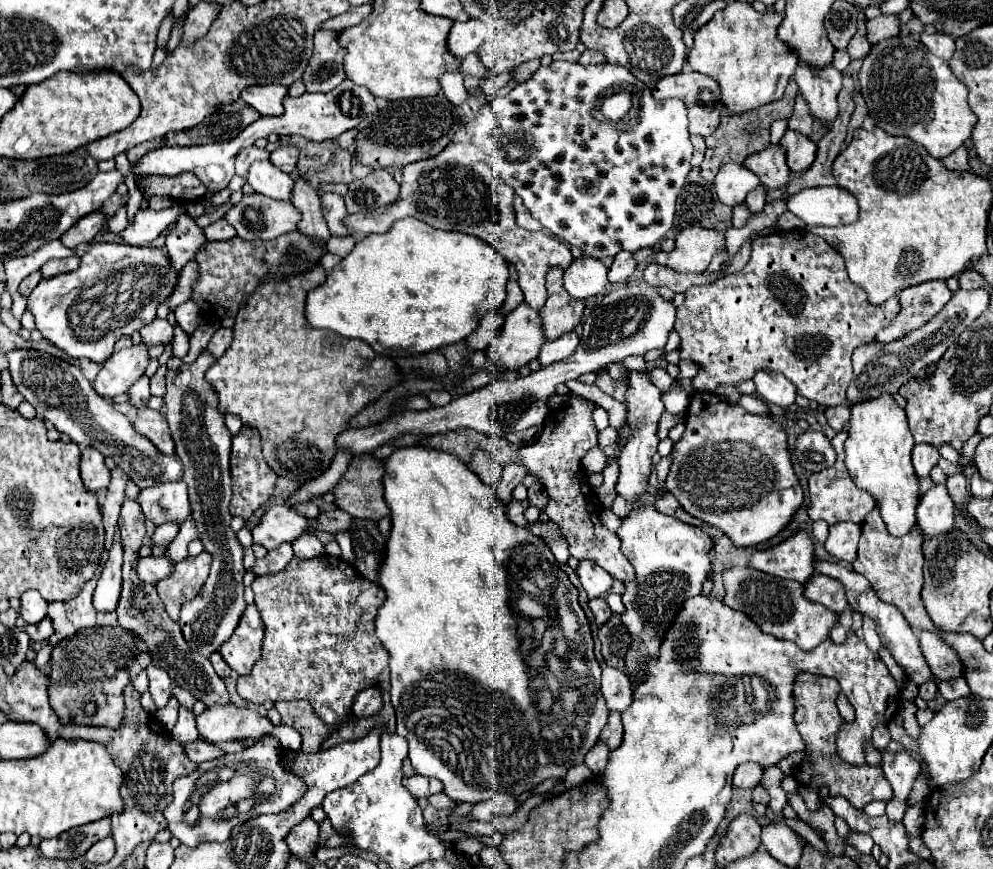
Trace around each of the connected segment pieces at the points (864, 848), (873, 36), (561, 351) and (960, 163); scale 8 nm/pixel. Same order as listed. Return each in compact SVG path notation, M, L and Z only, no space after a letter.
M850 833L850 835L846 837L846 843L854 845L860 853L870 853L870 849L872 849L872 845L874 845L872 837L868 837L868 835L864 835L864 833Z
M896 13L880 15L876 19L866 21L866 31L868 31L868 39L870 39L872 45L876 41L882 41L882 39L888 39L888 37L896 37L900 33L900 27L902 27L902 23L900 23Z
M568 331L568 333L564 333L564 335L560 335L558 339L548 341L548 343L540 349L538 359L540 359L542 365L552 365L552 363L556 363L556 361L564 361L564 359L568 359L568 357L576 351L576 345L578 345L578 343L580 343L580 339L578 339L576 331Z
M966 147L956 149L950 157L944 157L942 163L944 163L948 169L952 169L952 171L968 171L970 165L968 165L968 153L966 153Z

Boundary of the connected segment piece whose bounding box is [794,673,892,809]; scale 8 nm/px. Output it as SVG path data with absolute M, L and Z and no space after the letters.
M800 673L796 677L796 685L794 685L796 715L794 715L794 719L796 719L800 735L806 741L808 755L794 769L806 771L810 789L822 789L826 785L830 789L830 795L846 797L856 809L864 809L864 805L868 805L874 799L888 801L888 797L892 797L892 787L880 767L848 765L836 753L836 731L844 723L844 719L840 717L838 707L836 707L838 693L840 693L840 685L832 677L816 677L810 673Z

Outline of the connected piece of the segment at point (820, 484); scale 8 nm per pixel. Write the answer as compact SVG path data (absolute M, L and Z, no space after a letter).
M840 431L830 443L836 451L836 463L830 469L824 469L820 473L812 473L808 477L808 491L810 491L810 507L808 507L808 515L812 521L824 519L828 525L836 525L840 521L854 521L854 523L862 523L864 517L874 509L874 501L872 495L864 493L862 489L858 489L854 485L854 481L850 479L850 473L844 465L844 443L846 443L848 435L844 431Z

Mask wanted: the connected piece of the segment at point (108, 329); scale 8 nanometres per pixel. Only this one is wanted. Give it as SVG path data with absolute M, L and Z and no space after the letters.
M92 243L82 255L82 263L76 271L56 275L52 281L40 281L28 297L28 309L36 317L36 329L58 349L70 357L86 357L96 363L104 363L104 357L112 355L114 343L122 337L132 337L148 321L156 319L156 307L172 295L178 285L180 273L172 273L168 253L156 247L132 247L124 243Z

